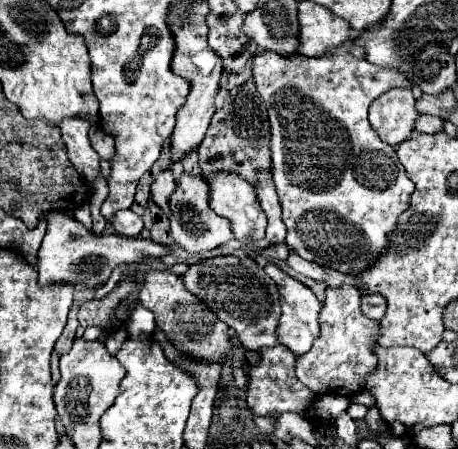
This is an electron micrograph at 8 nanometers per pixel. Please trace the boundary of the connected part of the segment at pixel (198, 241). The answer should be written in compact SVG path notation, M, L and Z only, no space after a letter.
M182 173L178 179L178 185L174 193L170 195L170 231L174 241L184 247L190 255L206 253L228 239L232 239L232 229L230 221L222 219L220 215L214 215L214 211L208 205L208 185L204 183L202 177L190 177L188 173Z

